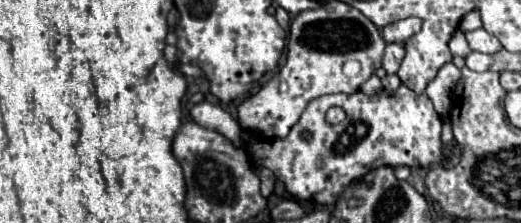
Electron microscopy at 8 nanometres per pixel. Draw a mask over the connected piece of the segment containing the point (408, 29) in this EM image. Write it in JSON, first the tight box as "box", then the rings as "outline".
{"box":[381,17,421,43],"outline":[[[409,17],[391,25],[385,25],[381,29],[381,37],[385,39],[385,43],[403,43],[407,41],[411,35],[415,35],[421,29],[421,19],[417,17]]]}

